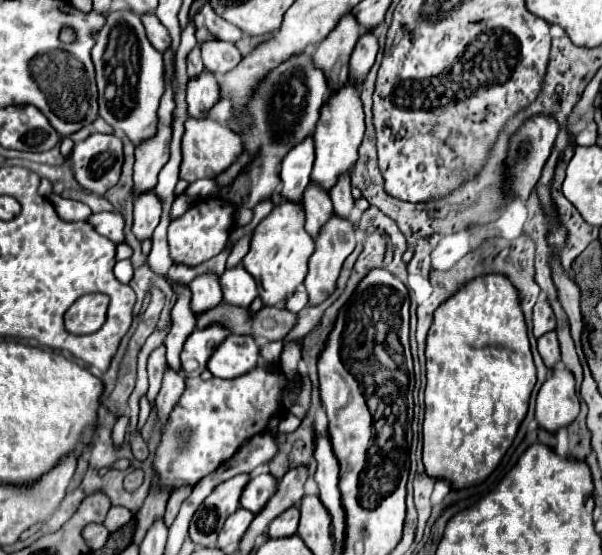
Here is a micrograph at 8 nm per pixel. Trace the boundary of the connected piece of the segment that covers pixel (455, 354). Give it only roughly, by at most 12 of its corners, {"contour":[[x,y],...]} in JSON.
{"contour":[[478,276],[426,336],[424,468],[498,466],[536,384],[522,300]]}

